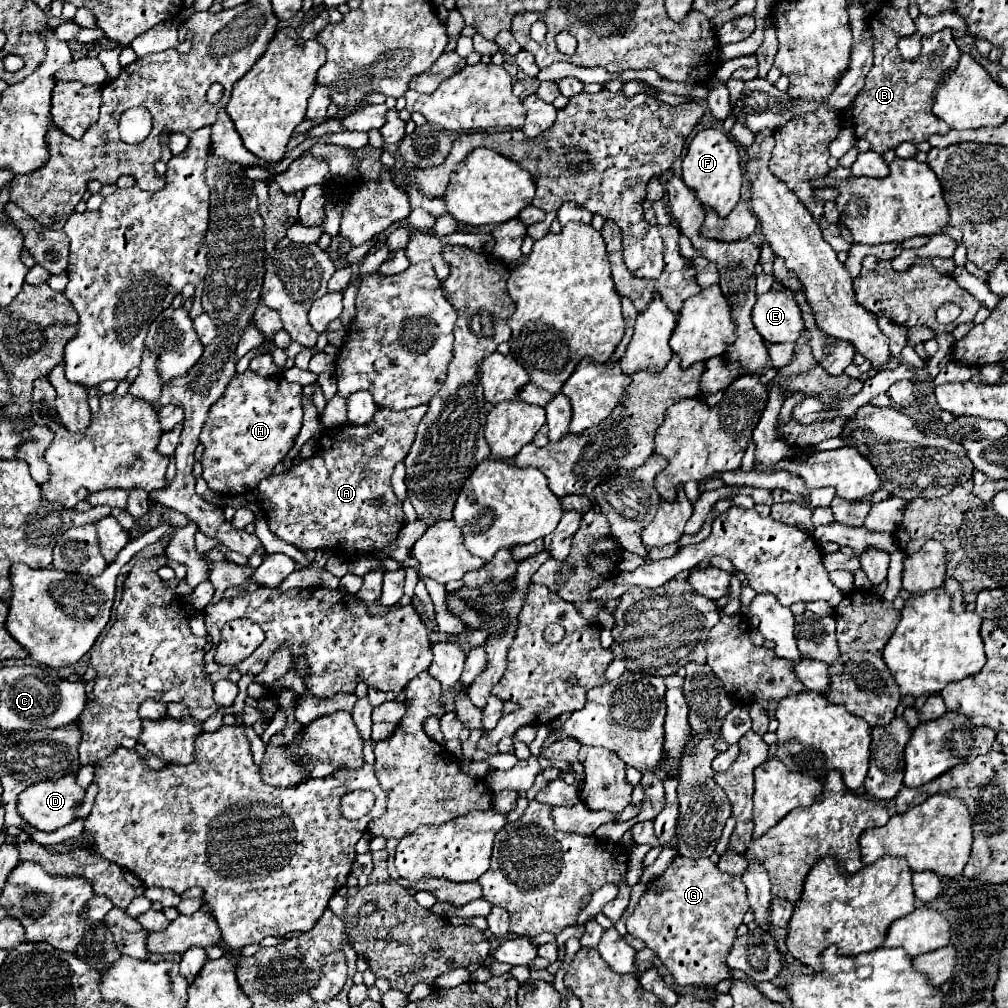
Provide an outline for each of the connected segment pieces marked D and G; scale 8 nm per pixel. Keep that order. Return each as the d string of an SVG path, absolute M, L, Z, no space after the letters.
M66 774L58 780L44 780L38 782L36 786L30 786L28 790L24 790L18 798L18 814L34 828L42 830L42 832L54 832L66 824L70 824L72 820L76 820L82 798L84 798L86 790L76 782L74 774Z
M676 856L674 862L666 868L666 872L652 880L646 892L640 896L638 906L626 920L626 930L634 938L646 942L648 948L656 952L656 956L664 962L670 974L676 978L678 984L716 984L724 978L730 978L726 956L736 938L736 928L742 924L744 914L748 912L748 896L746 886L740 876L732 876L722 872L710 858L684 858Z

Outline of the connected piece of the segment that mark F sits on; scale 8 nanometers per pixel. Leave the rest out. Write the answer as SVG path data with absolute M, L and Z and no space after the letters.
M714 128L700 130L692 138L688 152L682 160L682 180L690 190L694 190L696 198L704 206L716 210L720 216L728 216L736 206L736 202L740 200L740 188L744 180L738 146L722 130L714 130Z

